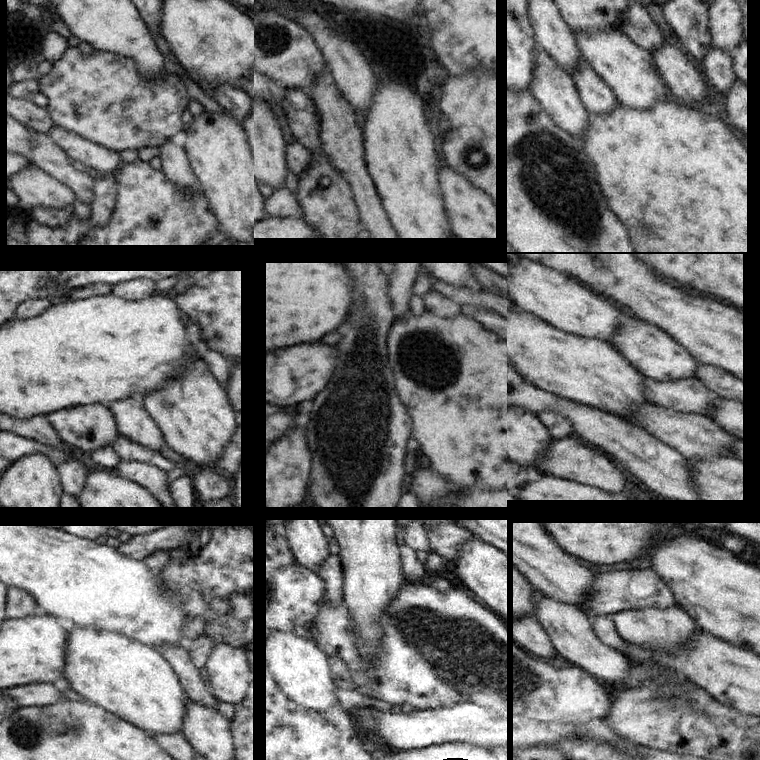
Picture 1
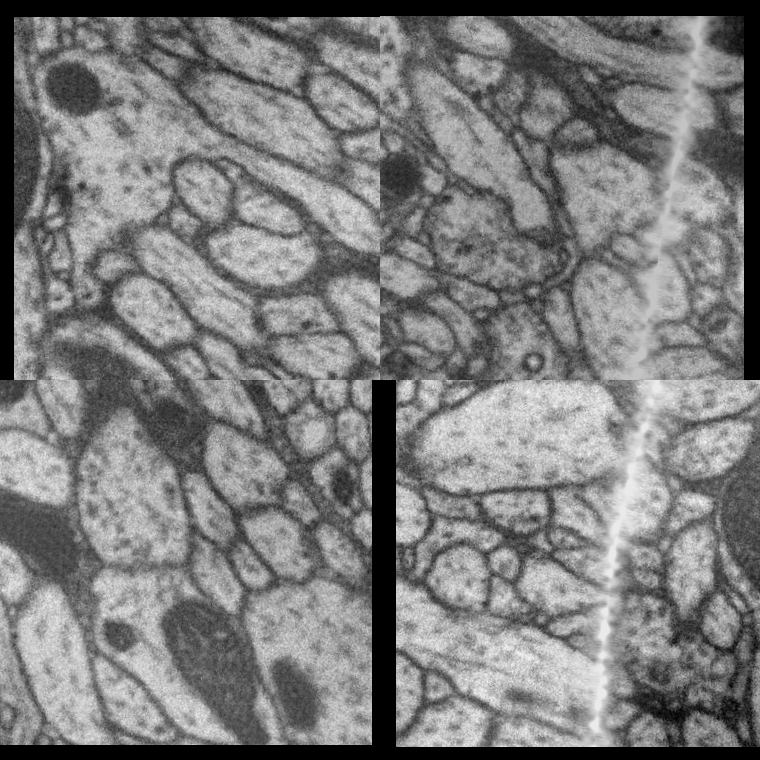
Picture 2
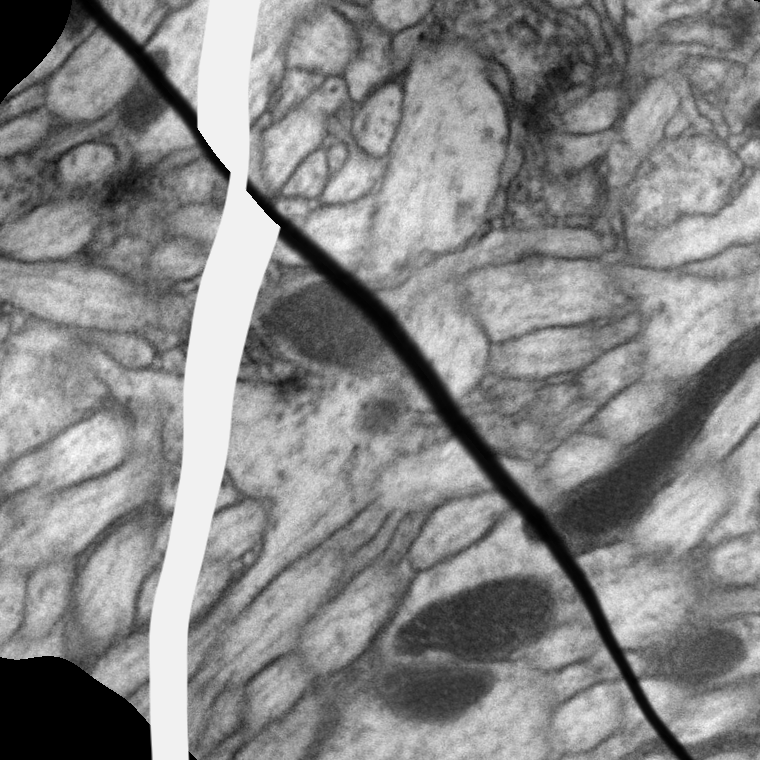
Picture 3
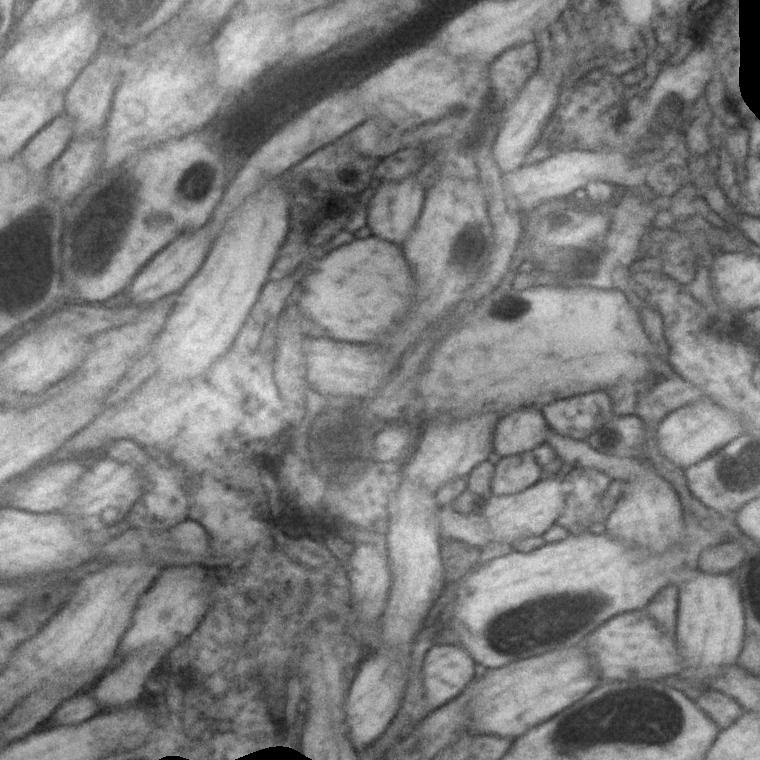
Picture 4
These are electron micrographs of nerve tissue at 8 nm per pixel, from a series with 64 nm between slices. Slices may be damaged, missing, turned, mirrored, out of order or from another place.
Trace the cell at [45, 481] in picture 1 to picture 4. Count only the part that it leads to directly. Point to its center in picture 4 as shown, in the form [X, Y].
[650, 514]

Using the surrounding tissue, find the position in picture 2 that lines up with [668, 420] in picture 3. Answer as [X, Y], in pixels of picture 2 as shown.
[706, 166]

